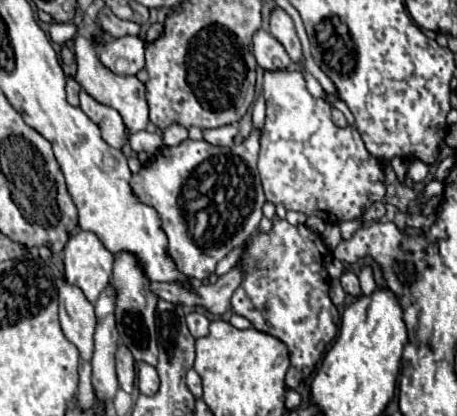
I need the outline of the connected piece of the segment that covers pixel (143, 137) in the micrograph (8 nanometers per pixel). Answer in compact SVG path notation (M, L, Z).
M138 131L138 133L130 133L128 135L128 143L130 143L130 147L136 151L136 153L140 153L140 151L144 151L144 153L148 153L148 155L156 155L160 149L162 149L162 137L160 135L156 135L156 133L148 133L148 131Z

